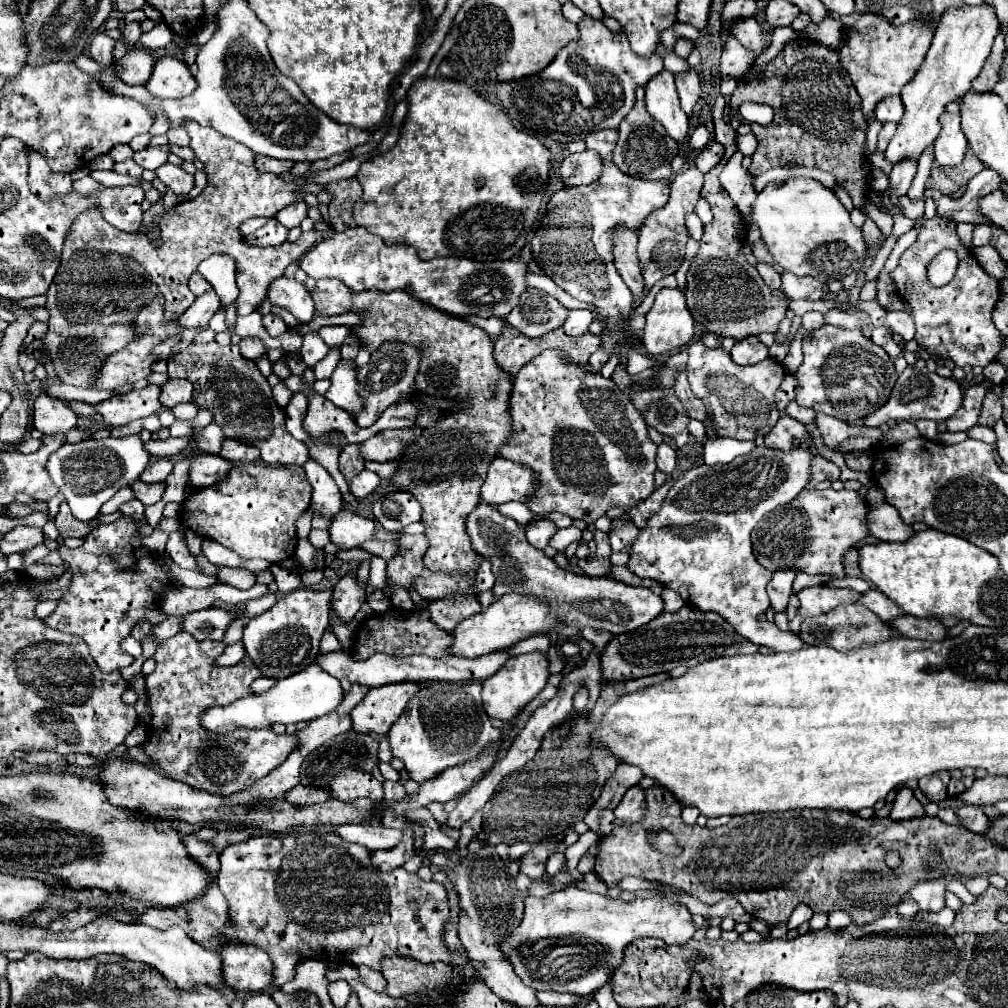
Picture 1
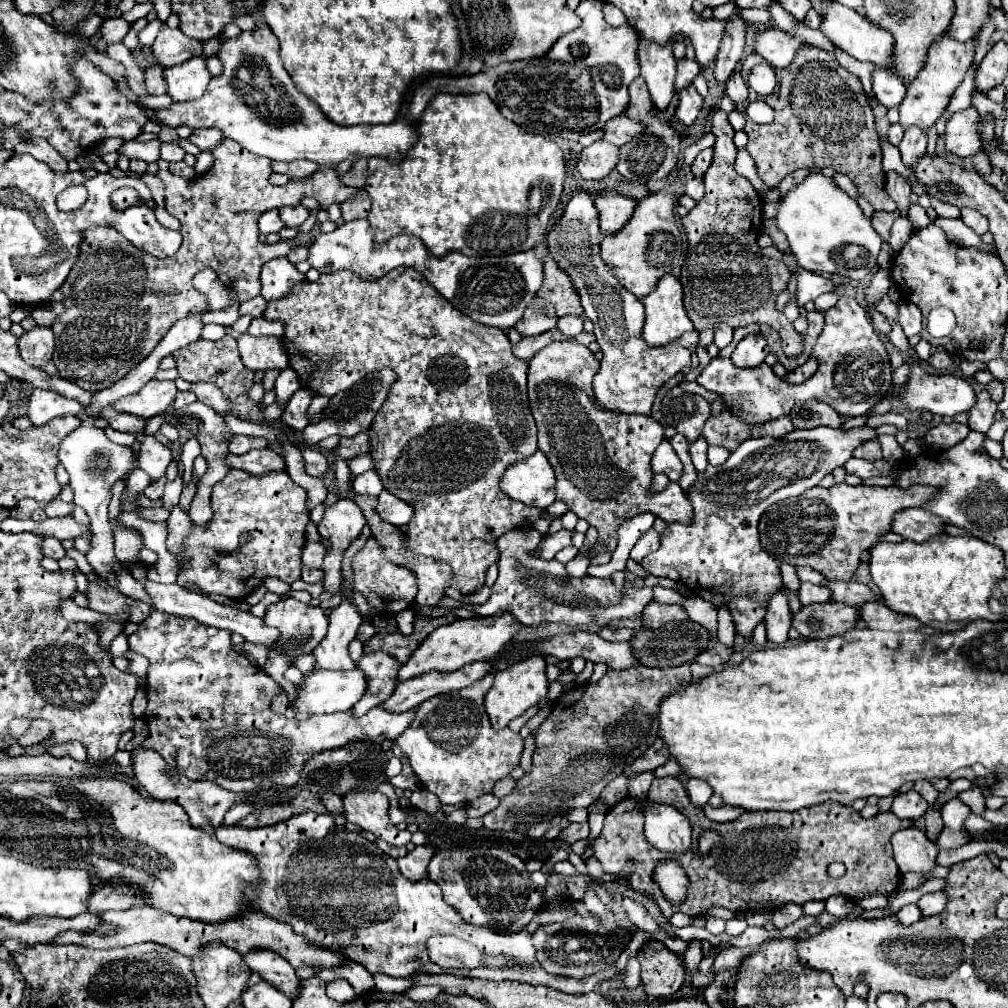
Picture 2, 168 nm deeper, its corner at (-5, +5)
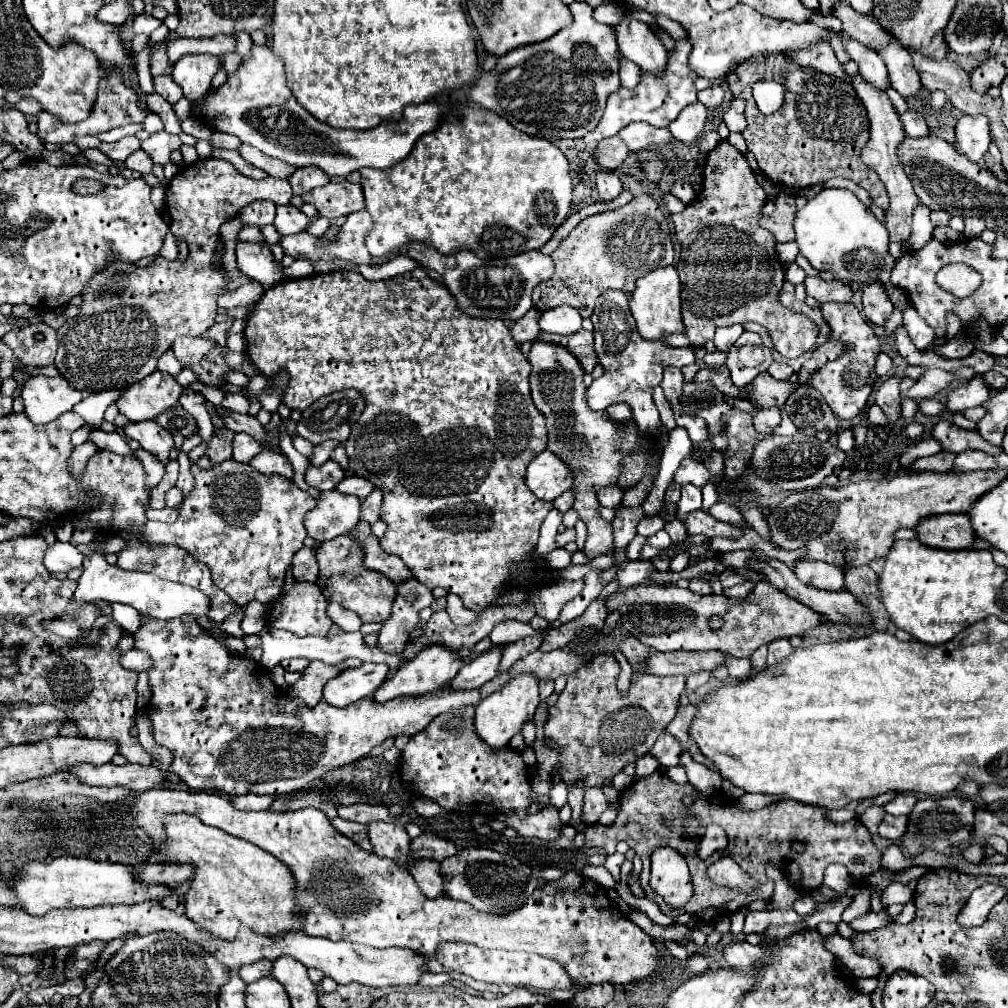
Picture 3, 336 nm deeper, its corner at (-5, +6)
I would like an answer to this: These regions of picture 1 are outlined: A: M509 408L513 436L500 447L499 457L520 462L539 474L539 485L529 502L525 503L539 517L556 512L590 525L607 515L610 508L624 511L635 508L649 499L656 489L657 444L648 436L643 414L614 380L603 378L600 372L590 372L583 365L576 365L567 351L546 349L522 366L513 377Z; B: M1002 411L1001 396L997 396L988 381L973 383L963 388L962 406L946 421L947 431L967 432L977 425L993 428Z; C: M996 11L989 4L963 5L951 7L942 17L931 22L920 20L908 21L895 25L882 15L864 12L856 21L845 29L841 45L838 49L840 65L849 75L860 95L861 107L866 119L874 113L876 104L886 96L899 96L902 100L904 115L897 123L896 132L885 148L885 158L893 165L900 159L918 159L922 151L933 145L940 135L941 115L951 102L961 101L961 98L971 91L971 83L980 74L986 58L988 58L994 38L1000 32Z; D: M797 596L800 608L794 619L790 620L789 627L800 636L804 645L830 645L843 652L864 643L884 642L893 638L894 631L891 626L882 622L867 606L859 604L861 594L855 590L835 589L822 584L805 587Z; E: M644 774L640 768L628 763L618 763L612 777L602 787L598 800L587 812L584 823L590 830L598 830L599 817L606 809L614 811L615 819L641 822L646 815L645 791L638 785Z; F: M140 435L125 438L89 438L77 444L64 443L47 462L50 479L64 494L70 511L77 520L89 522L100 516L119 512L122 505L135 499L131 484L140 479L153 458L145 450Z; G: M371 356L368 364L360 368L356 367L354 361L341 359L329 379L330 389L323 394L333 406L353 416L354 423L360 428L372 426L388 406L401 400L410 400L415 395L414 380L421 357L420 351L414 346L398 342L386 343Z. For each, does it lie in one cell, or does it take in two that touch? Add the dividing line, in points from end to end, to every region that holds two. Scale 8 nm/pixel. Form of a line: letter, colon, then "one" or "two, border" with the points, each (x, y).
A: one
B: two, border (991, 385), (986, 390), (981, 404), (978, 416), (979, 424)
C: two, border (937, 20), (933, 36), (921, 64), (914, 76), (901, 88), (899, 95)
D: two, border (858, 602), (841, 604), (824, 613), (807, 617), (799, 625), (798, 632)
E: two, border (637, 785), (632, 785), (623, 794), (613, 810)
F: two, border (130, 487), (125, 485), (118, 489), (101, 506), (99, 510), (100, 515)
G: two, border (357, 368), (357, 393), (360, 396), (362, 405), (353, 417)

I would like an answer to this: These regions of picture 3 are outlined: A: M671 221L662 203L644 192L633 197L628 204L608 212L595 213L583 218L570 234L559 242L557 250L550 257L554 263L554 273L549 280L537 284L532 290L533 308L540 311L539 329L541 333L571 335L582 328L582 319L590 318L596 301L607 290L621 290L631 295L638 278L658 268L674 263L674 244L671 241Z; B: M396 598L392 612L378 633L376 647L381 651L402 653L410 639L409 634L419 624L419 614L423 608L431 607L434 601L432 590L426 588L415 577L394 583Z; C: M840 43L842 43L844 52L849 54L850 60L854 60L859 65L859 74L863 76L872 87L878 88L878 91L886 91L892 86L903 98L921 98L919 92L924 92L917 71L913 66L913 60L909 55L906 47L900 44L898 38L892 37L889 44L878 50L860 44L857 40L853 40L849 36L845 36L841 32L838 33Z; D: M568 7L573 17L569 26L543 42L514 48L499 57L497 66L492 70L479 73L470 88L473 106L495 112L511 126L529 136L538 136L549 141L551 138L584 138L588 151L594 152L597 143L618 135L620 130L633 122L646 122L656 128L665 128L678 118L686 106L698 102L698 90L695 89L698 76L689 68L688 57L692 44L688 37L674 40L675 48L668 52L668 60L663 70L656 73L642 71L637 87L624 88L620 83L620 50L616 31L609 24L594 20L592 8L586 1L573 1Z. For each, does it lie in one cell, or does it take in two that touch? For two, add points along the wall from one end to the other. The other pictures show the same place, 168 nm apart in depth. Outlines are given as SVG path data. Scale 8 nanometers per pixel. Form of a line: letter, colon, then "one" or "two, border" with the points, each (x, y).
A: two, border (540, 311), (566, 303), (572, 305), (582, 318)
B: one
C: two, border (877, 50), (885, 64), (890, 85)
D: two, border (621, 86), (607, 97), (600, 119), (584, 137)

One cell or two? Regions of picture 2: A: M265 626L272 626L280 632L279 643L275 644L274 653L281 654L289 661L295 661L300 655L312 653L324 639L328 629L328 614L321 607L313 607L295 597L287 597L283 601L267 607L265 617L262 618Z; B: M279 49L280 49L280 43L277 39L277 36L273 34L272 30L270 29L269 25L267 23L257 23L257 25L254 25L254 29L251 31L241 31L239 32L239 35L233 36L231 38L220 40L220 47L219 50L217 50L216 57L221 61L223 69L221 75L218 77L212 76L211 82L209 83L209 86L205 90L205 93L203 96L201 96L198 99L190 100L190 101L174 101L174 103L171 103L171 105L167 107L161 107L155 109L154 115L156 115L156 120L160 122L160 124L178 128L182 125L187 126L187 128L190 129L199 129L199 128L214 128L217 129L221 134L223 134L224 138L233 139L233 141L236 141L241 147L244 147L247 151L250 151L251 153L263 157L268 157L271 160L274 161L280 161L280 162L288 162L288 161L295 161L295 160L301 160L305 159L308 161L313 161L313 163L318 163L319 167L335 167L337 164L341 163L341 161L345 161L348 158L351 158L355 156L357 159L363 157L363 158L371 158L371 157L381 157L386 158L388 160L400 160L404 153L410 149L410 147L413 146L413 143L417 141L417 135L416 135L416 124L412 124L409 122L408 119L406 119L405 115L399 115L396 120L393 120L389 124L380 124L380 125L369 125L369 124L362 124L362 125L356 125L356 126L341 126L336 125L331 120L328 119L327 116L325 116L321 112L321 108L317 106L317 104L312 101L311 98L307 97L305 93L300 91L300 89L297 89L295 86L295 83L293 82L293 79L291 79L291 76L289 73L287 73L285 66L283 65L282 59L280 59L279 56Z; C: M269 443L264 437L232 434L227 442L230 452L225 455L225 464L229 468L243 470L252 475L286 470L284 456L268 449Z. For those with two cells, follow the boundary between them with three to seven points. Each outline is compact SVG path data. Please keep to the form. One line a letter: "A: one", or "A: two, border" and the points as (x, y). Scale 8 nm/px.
A: one
B: one
C: two, border (266, 448), (252, 449), (240, 454), (229, 452)

